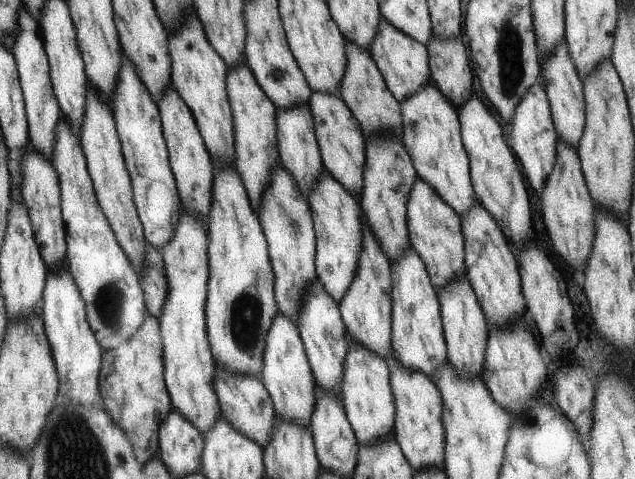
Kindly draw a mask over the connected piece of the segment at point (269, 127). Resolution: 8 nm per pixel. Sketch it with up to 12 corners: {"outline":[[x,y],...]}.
{"outline":[[244,64],[225,72],[234,167],[257,215],[278,162],[275,106]]}

